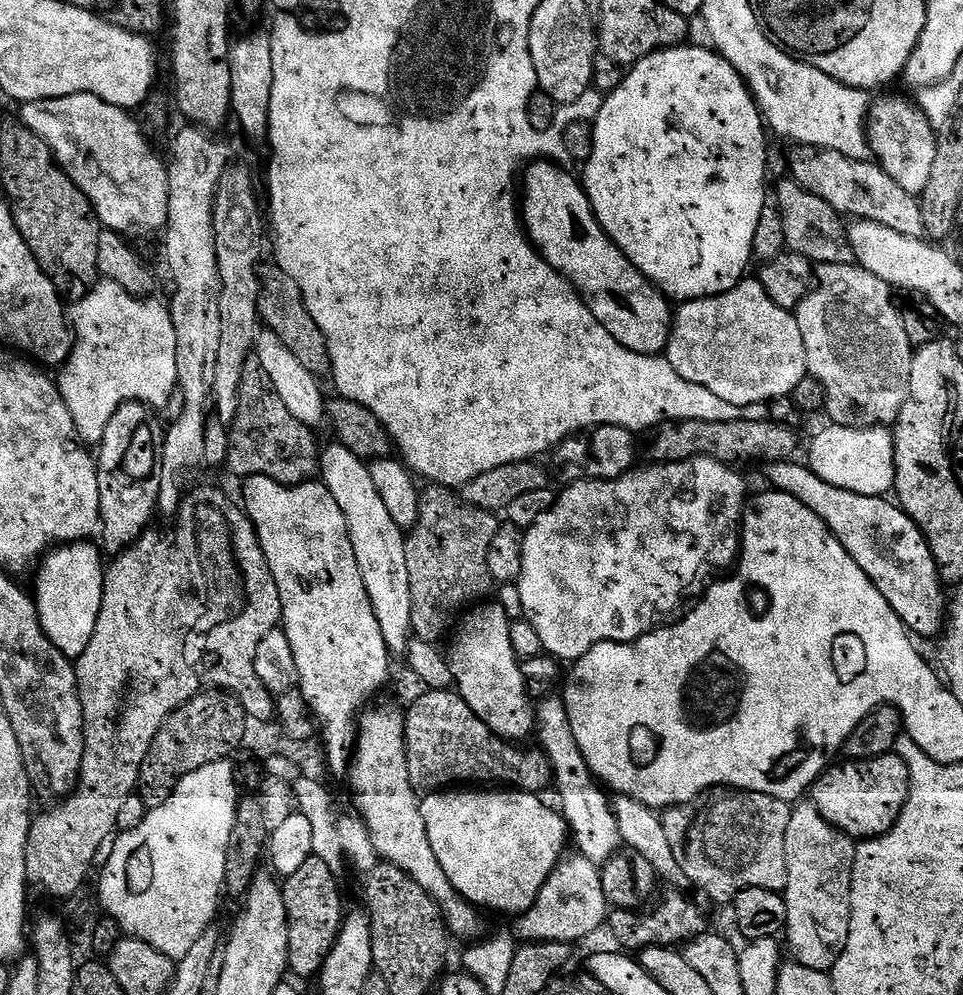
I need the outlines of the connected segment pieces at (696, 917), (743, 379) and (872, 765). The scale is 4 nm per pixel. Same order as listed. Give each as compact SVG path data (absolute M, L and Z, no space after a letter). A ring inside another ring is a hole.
M676 886L665 888L668 889L664 893L661 891L651 906L645 906L639 910L617 908L609 911L606 928L607 931L612 931L612 936L621 944L617 944L621 949L636 954L641 948L650 946L662 946L663 948L683 946L688 941L697 940L709 931L708 920L704 917L703 910L686 893L680 892L684 890Z
M745 278L728 292L717 296L681 303L672 317L666 359L682 378L686 378L686 382L706 386L706 390L710 390L710 394L718 394L722 402L734 402L734 406L739 408L768 404L783 396L791 396L794 386L808 375L806 342L802 342L802 330L798 330L795 315L778 306L756 278Z
M895 754L833 763L810 789L810 802L838 830L857 842L873 840L896 825L908 797L908 767Z

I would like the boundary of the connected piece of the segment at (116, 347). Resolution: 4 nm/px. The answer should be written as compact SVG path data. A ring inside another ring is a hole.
M101 279L73 308L76 309L70 312L74 333L72 359L63 365L58 387L74 418L77 437L85 445L99 445L110 418L114 418L122 405L135 402L146 404L152 410L166 408L170 394L178 387L178 342L174 338L174 322L167 303L159 304L156 298L132 296L109 280Z

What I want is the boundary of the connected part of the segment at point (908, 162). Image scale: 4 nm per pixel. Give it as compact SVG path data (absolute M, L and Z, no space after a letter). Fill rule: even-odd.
M884 96L881 100L873 99L869 103L866 129L868 150L875 163L886 170L886 174L890 174L898 186L902 186L911 196L919 197L926 190L926 182L930 182L938 135L927 114L911 99L908 101L900 96Z

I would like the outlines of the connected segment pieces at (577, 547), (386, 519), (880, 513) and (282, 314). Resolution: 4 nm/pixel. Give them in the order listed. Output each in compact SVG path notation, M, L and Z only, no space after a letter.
M694 456L690 460L673 464L653 463L651 467L637 467L631 472L625 472L617 480L580 478L569 483L565 487L569 488L557 495L554 506L546 510L546 514L542 514L542 518L538 518L538 522L534 522L524 532L522 574L518 581L520 604L524 607L523 615L532 623L534 630L538 630L538 638L542 638L542 646L547 655L555 656L561 662L575 662L602 642L630 644L645 636L647 632L655 632L658 628L684 619L696 601L704 595L713 577L717 575L716 568L724 568L731 560L733 563L737 559L738 529L741 527L746 501L750 496L743 478L736 473L739 471L735 467L711 460L709 456Z
M333 442L321 451L318 476L330 494L334 494L334 502L338 502L342 514L346 514L354 558L358 558L358 570L362 570L362 582L366 582L366 594L370 594L374 618L378 618L378 626L382 626L382 638L386 638L389 653L393 657L403 657L408 651L409 640L414 636L405 529L390 518L390 510L386 510L386 502L382 502L382 494L378 494L378 486L374 486L371 467L345 444Z
M789 458L765 463L764 476L772 483L769 485L775 491L790 494L790 498L798 498L806 510L814 510L814 514L826 522L850 558L854 558L870 582L878 586L882 598L890 602L909 633L917 637L939 637L946 628L946 588L936 569L936 559L932 557L928 540L920 533L920 527L891 499L854 494L850 490L830 486L830 482L818 478L818 474L814 474L807 463L796 462Z
M275 266L261 267L260 276L260 318L263 327L269 332L278 334L282 342L317 378L323 377L329 371L328 340L318 330L318 322L310 318L306 310L304 296L298 290L294 278L287 276L284 271Z

